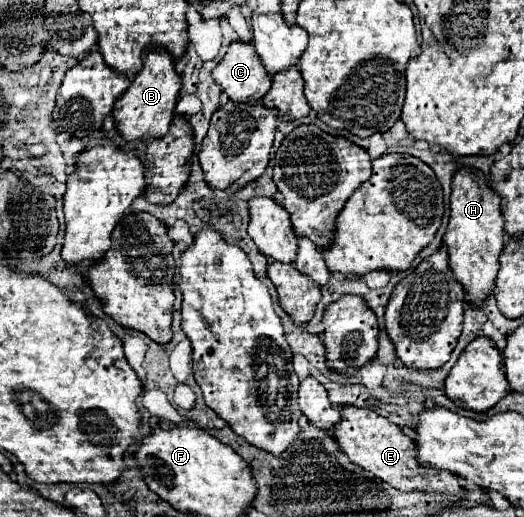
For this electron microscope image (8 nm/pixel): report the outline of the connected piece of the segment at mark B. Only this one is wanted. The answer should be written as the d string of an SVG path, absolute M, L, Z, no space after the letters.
M155 50L145 56L143 70L135 76L129 90L115 102L113 118L119 134L125 142L141 140L141 138L163 138L169 132L169 124L173 120L177 94L181 90L181 76L175 70L175 62L165 50Z

